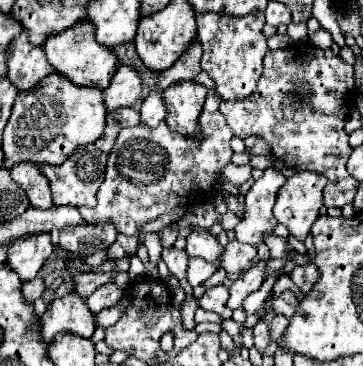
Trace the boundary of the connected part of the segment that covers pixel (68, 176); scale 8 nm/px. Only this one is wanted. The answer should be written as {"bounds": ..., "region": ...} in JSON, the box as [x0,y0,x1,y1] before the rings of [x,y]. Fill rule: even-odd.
{"bounds":[41,144,107,206],"region":[[[87,144],[85,148],[79,148],[79,152],[73,152],[69,160],[65,160],[59,166],[43,164],[41,172],[49,178],[51,182],[51,192],[53,192],[53,204],[55,206],[95,206],[95,194],[103,182],[105,174],[105,164],[107,164],[107,154],[101,152],[95,144]]]}

